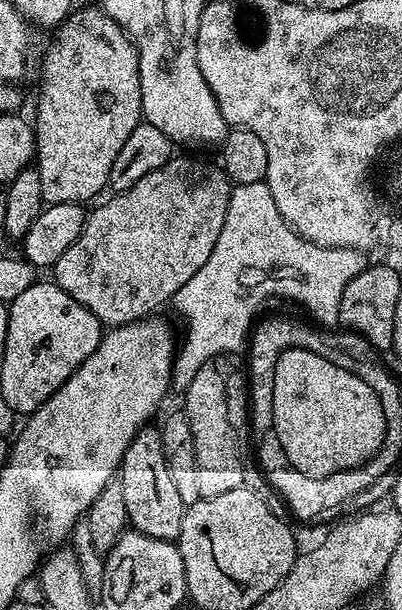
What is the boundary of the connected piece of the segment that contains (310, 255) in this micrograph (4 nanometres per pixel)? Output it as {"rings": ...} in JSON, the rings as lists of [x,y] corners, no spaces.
{"rings":[[[265,182],[234,185],[225,226],[221,226],[213,254],[173,297],[176,310],[187,319],[187,333],[183,340],[181,336],[175,358],[174,387],[185,390],[193,382],[193,374],[213,357],[238,353],[238,348],[248,343],[255,311],[270,296],[296,300],[311,311],[316,325],[324,324],[319,325],[324,329],[336,327],[345,283],[343,256],[344,249],[311,244],[292,230],[283,221]]]}

